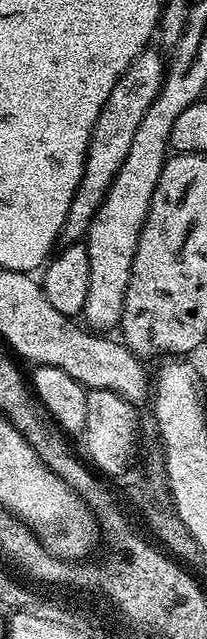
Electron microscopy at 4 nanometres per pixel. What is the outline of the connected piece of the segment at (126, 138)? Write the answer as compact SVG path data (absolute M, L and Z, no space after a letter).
M148 46L143 49L133 62L117 78L117 86L109 90L109 98L105 98L105 106L101 106L101 114L97 114L97 122L91 131L85 166L77 190L73 194L73 202L69 206L69 214L65 218L65 226L61 233L67 242L79 242L86 237L87 227L97 214L117 170L121 170L121 162L125 162L125 154L129 154L129 145L133 143L133 134L137 134L137 126L141 126L141 118L149 110L153 98L163 85L165 71L165 56L158 47Z

